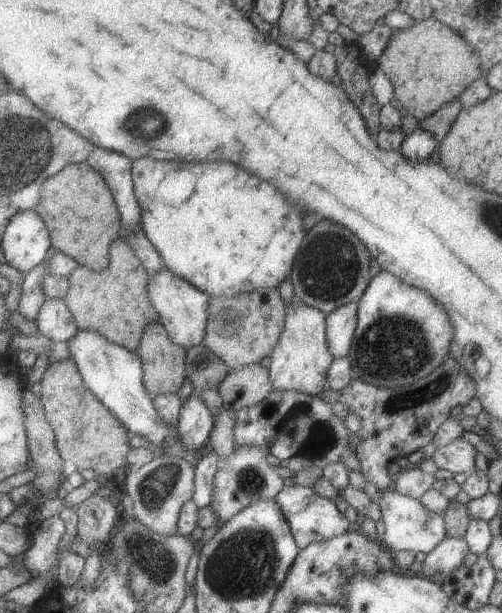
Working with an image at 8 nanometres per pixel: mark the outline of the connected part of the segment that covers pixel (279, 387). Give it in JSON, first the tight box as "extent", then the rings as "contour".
{"extent":[269,300,333,396],"contour":[[[298,300],[286,305],[282,335],[269,357],[269,378],[273,391],[298,391],[305,395],[318,396],[325,389],[326,371],[333,358],[327,349],[324,334],[325,316],[315,308],[307,307]]]}

